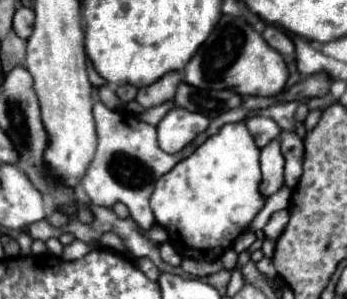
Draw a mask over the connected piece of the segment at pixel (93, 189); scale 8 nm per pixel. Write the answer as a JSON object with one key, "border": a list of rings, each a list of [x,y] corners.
{"border":[[[101,101],[93,105],[93,115],[95,115],[95,127],[97,127],[97,151],[93,161],[89,163],[87,173],[81,177],[79,185],[89,195],[93,205],[113,207],[117,201],[121,201],[129,207],[131,219],[141,229],[149,229],[155,223],[155,215],[151,213],[151,207],[149,207],[149,197],[153,193],[155,181],[163,173],[173,169],[177,161],[185,159],[197,145],[191,143],[181,153],[169,155],[159,149],[157,131],[153,125],[139,121],[131,115],[107,109]]]}

